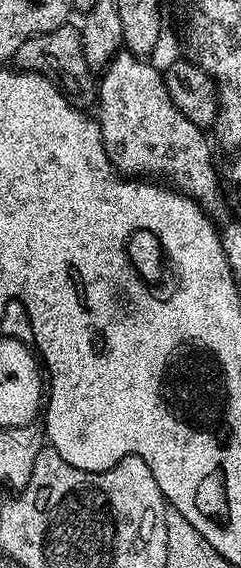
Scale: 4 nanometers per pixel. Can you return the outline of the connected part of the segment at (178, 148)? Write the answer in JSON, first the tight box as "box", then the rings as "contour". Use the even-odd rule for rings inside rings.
{"box":[95,48,225,212],"contour":[[[122,48],[117,51],[117,55],[109,61],[109,65],[100,75],[95,117],[97,123],[101,125],[105,151],[122,175],[156,176],[199,203],[202,210],[214,212],[213,210],[219,209],[224,204],[225,198],[221,195],[217,166],[213,163],[213,150],[205,139],[206,131],[193,124],[191,120],[187,120],[186,116],[179,112],[168,88],[165,87],[164,73],[160,69],[157,71],[149,62],[151,61]]]}

